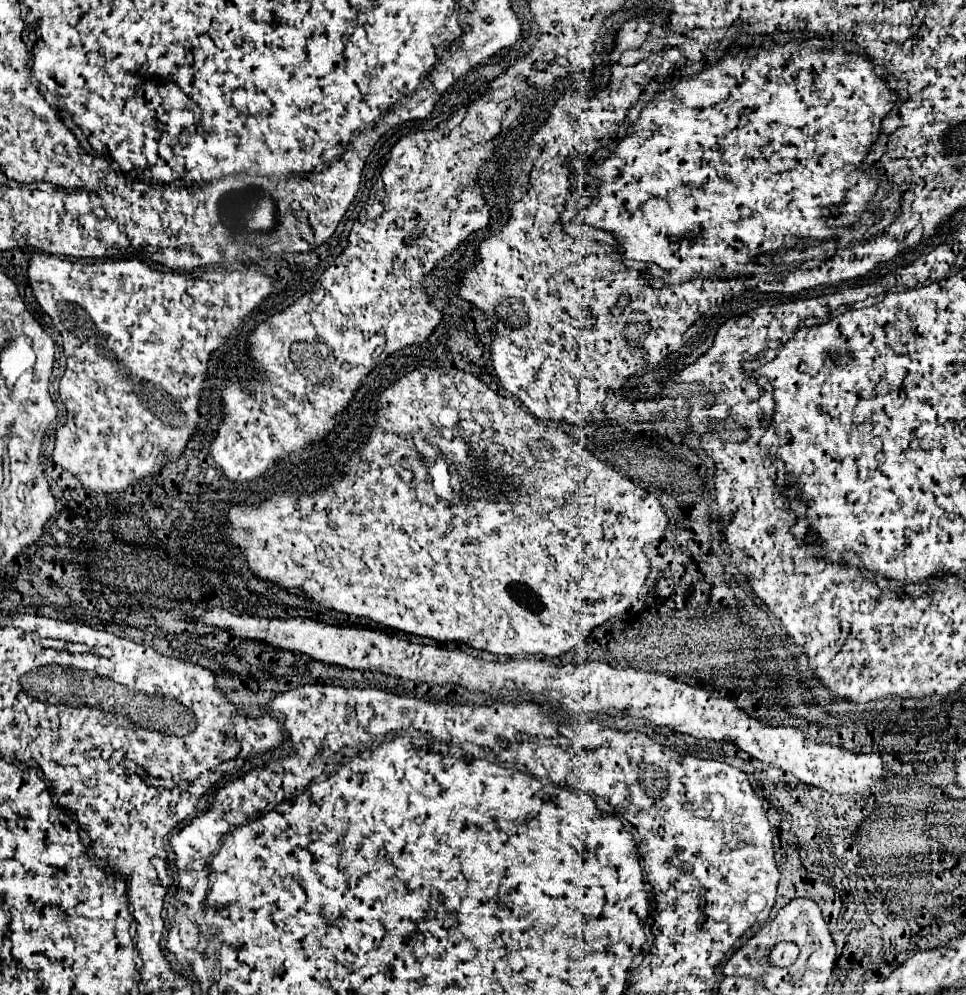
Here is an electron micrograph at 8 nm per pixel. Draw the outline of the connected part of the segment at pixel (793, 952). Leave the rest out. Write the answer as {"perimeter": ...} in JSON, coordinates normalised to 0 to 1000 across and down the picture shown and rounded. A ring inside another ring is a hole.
{"perimeter":[[[807,947],[807,949],[803,949],[803,953],[799,953],[797,965],[803,971],[818,971],[818,969],[824,967],[826,957],[828,955],[826,955],[826,951],[822,947]]]}

